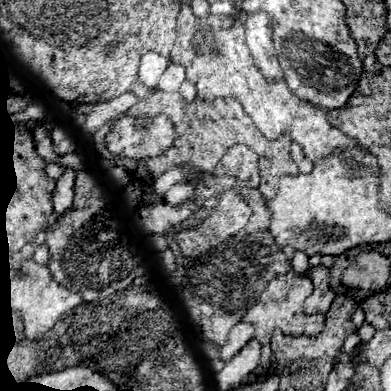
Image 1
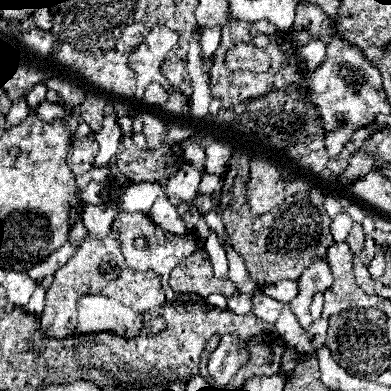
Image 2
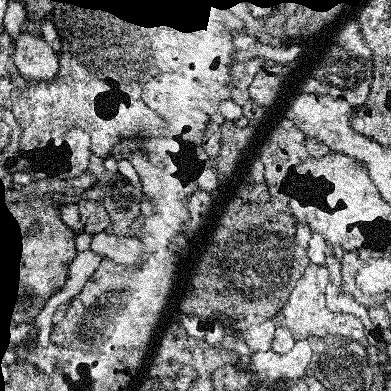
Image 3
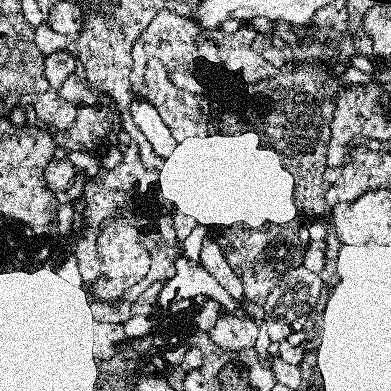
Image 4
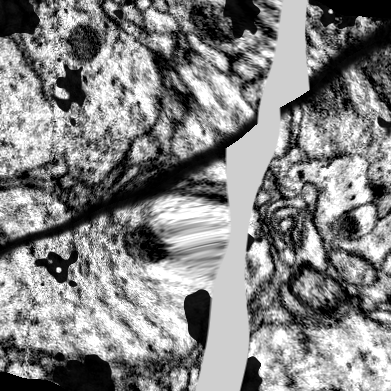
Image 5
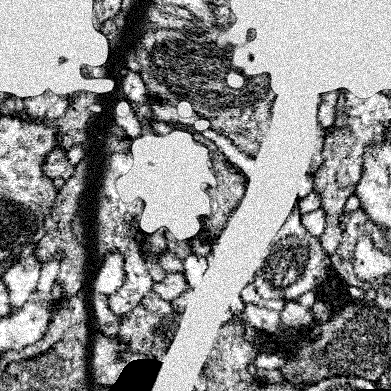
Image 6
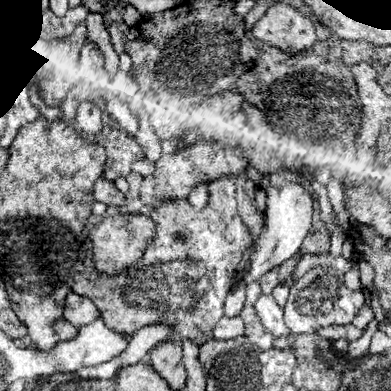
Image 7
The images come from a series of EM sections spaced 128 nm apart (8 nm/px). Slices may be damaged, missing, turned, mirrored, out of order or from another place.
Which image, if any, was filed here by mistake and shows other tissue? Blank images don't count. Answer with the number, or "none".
5

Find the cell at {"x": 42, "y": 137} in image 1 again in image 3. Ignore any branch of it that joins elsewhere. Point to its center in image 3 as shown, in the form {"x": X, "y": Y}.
{"x": 70, "y": 211}

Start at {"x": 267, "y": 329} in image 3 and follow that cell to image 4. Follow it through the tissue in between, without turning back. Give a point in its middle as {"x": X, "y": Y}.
{"x": 231, "y": 334}

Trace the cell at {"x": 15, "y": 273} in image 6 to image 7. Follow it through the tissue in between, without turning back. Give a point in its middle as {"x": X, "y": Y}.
{"x": 79, "y": 310}

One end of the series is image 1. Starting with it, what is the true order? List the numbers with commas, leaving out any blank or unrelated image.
1, 3, 2, 4, 6, 7

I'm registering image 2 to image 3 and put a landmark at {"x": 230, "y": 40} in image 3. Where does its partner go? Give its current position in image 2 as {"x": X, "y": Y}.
{"x": 201, "y": 0}

